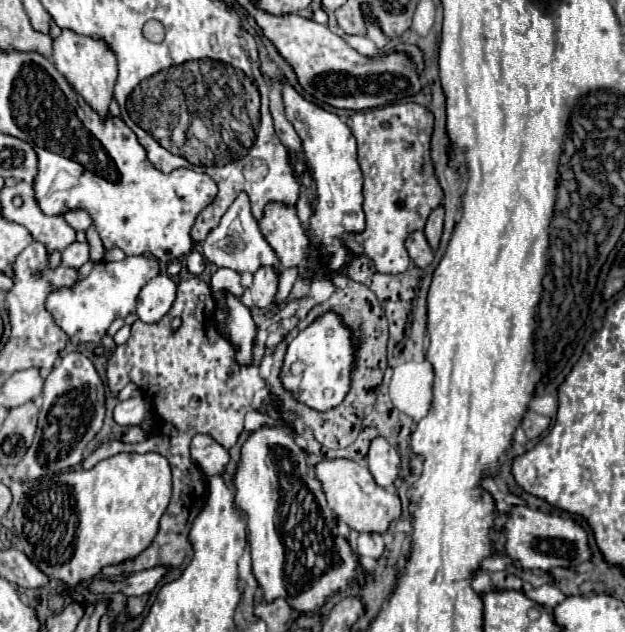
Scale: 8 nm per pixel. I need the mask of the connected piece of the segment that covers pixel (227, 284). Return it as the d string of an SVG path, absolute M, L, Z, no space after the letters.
M219 268L211 278L211 290L217 300L225 298L227 294L241 298L245 292L245 286L241 284L241 274L231 268Z

